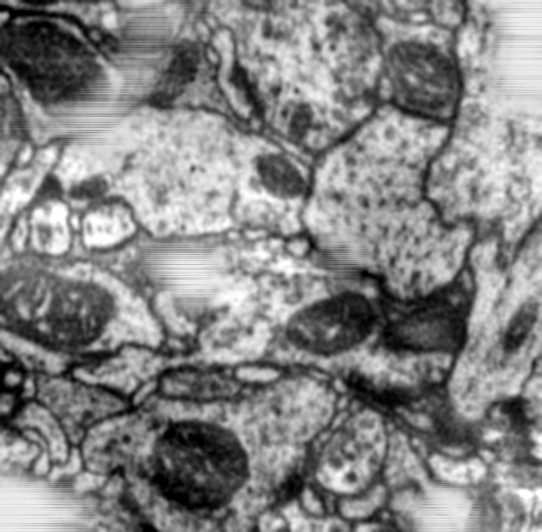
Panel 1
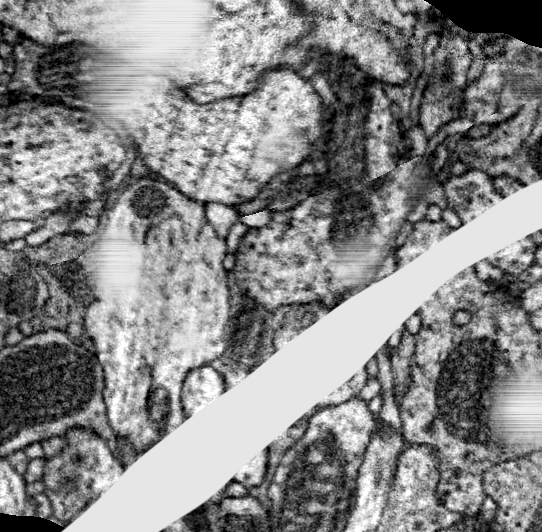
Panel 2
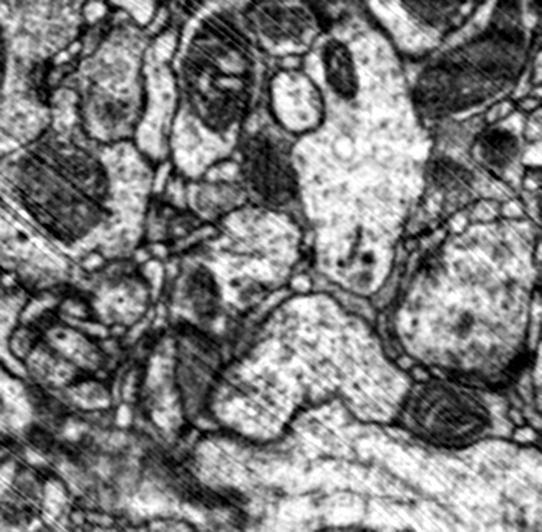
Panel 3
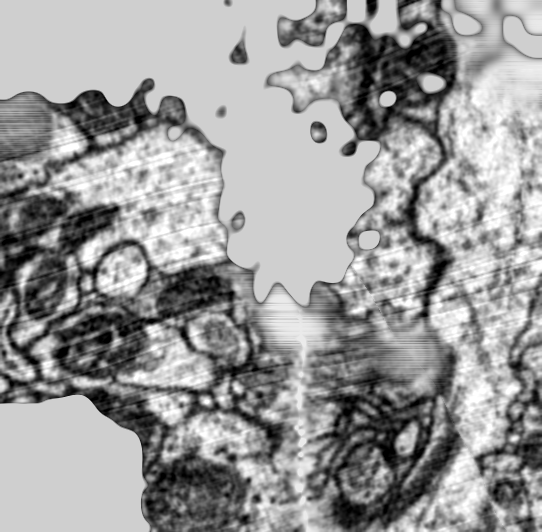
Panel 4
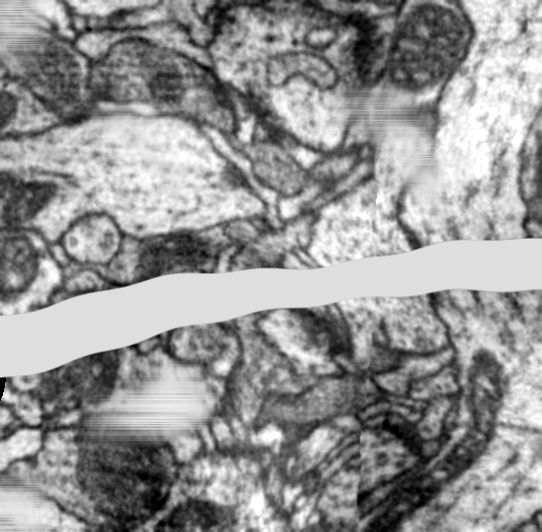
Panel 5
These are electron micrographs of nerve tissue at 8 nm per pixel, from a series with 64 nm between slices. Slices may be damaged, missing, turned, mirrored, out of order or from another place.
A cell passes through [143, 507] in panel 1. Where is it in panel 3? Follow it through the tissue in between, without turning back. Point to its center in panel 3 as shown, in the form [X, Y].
[60, 195]

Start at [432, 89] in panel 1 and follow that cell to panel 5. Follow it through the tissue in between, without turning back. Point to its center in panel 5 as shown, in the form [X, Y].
[421, 51]

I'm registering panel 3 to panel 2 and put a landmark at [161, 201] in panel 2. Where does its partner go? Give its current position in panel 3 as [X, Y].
[353, 281]

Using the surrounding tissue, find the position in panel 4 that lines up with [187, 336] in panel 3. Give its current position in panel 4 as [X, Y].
[355, 364]

